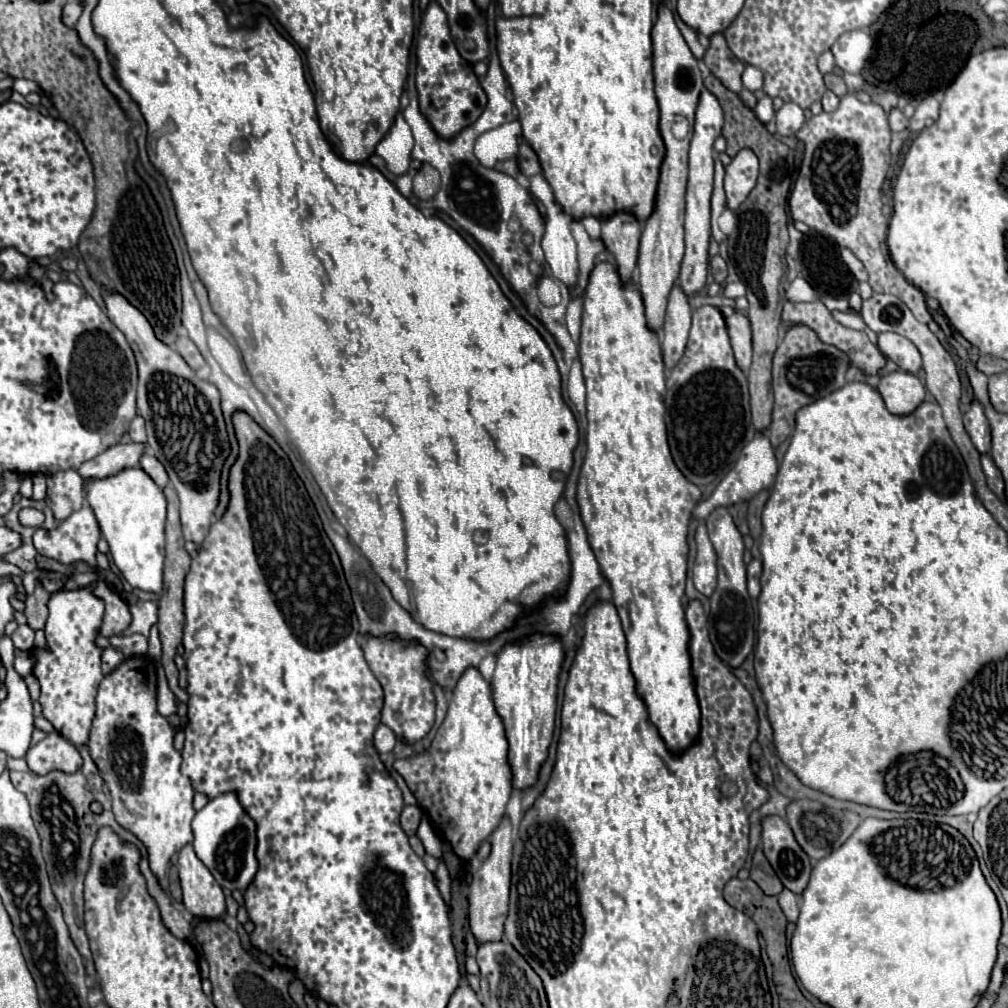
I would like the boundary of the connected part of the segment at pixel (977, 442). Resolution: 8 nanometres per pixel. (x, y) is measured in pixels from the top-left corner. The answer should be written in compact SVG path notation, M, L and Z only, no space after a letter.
M977 399L971 401L969 411L963 415L963 423L965 423L965 431L969 433L977 451L987 453L991 449L991 429L989 429L987 417L983 413L983 405Z

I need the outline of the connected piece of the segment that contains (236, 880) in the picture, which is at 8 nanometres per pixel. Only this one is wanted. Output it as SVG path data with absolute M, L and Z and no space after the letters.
M235 791L211 799L201 811L197 811L193 817L193 833L193 847L197 857L207 865L221 887L229 891L245 891L253 883L255 871L259 869L255 859L255 821L239 803Z

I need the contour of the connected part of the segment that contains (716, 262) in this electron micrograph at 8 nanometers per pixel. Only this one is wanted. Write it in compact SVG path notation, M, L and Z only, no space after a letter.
M715 255L715 257L711 257L711 273L713 273L713 277L715 277L715 281L717 283L725 283L725 277L727 277L727 263L719 257L719 255Z

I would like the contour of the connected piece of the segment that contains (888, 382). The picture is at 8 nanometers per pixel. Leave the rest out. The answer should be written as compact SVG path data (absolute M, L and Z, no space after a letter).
M901 369L881 375L877 389L887 409L895 415L909 415L925 399L923 383L915 375L905 373Z

